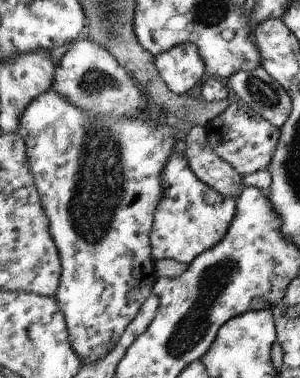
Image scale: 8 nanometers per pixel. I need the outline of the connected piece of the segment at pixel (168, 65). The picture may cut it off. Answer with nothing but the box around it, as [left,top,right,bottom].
[157,43,207,95]

